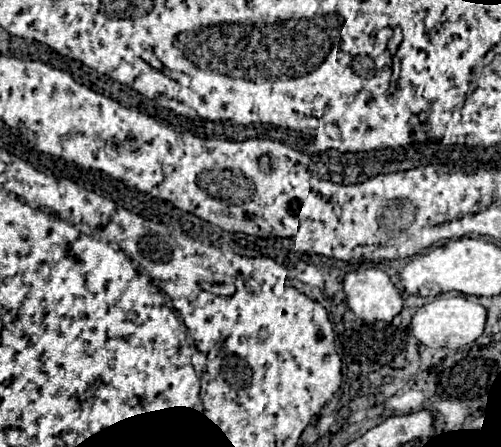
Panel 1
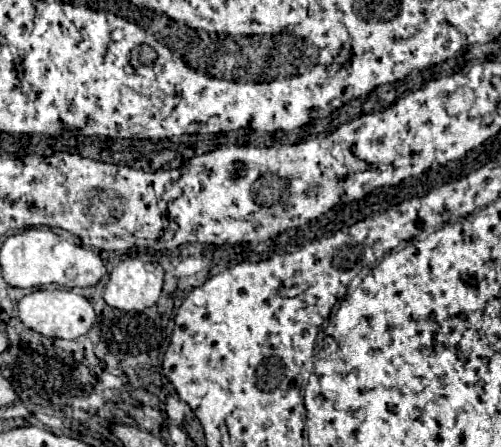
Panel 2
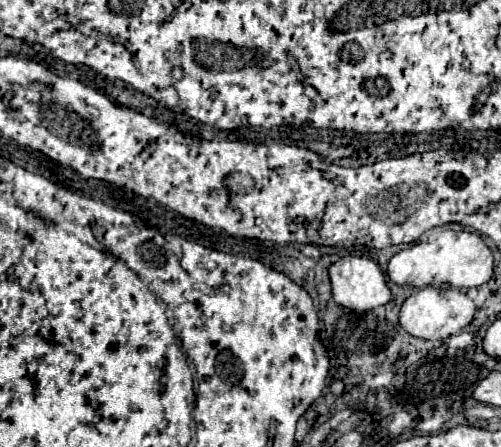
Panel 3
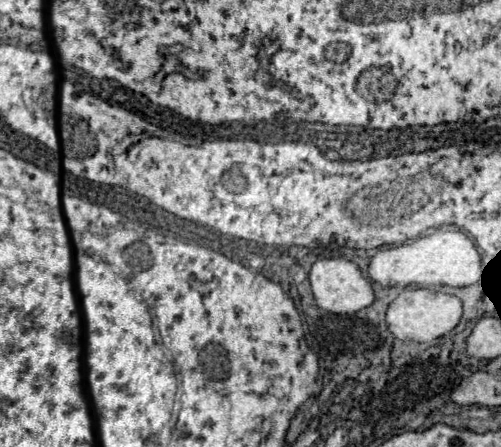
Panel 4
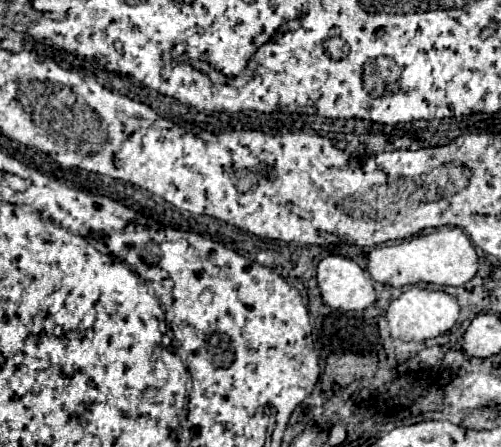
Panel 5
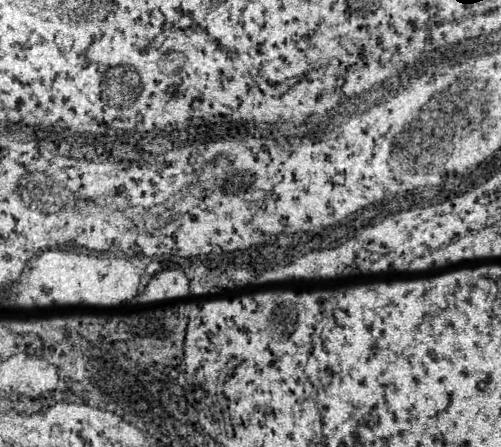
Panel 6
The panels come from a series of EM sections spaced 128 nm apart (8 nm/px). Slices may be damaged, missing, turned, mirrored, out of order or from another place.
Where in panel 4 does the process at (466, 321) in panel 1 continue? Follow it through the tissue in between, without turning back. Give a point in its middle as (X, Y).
(419, 315)

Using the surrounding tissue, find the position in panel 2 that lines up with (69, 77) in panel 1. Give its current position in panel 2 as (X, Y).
(433, 85)

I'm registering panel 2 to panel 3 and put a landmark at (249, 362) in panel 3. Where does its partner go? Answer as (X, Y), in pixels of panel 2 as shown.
(251, 362)

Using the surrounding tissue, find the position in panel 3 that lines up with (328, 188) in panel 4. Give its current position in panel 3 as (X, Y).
(336, 186)

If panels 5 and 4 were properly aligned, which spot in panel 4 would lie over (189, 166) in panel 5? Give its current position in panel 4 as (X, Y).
(179, 168)

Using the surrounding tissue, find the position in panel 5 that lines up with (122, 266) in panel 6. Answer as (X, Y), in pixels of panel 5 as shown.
(379, 250)

